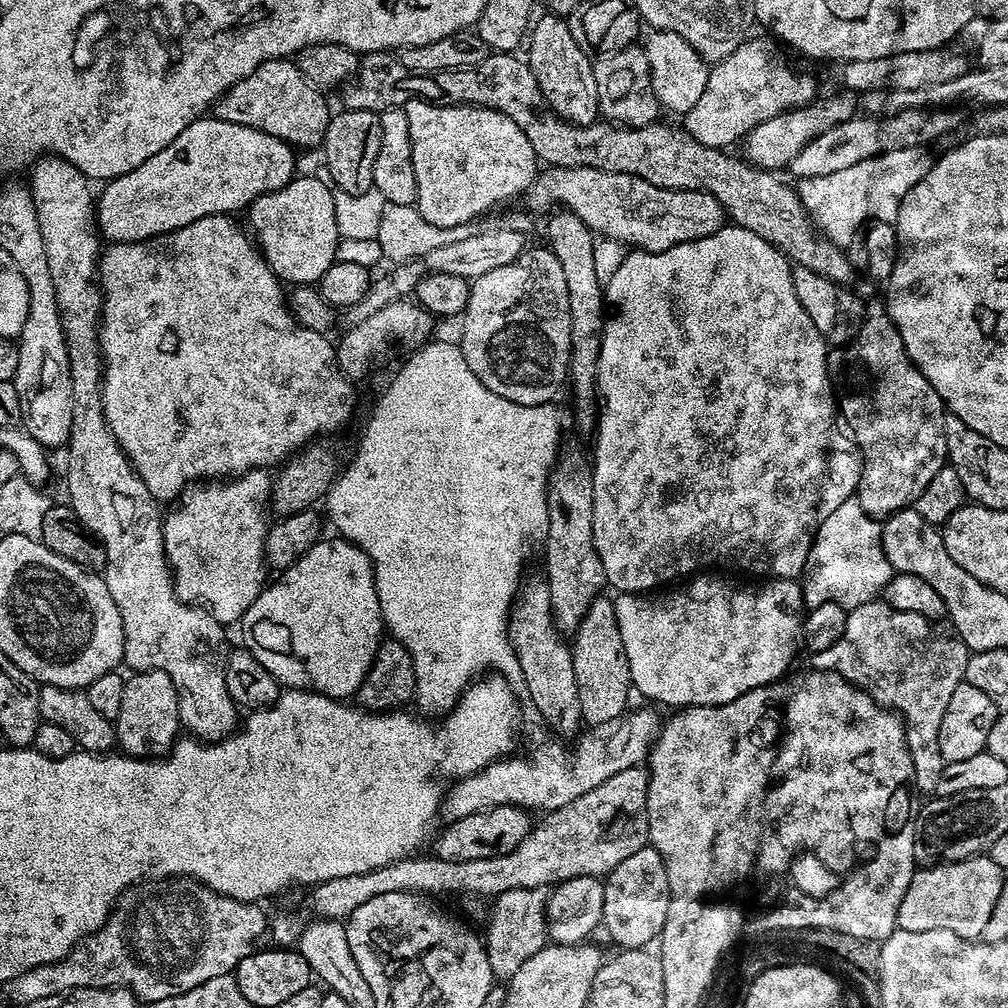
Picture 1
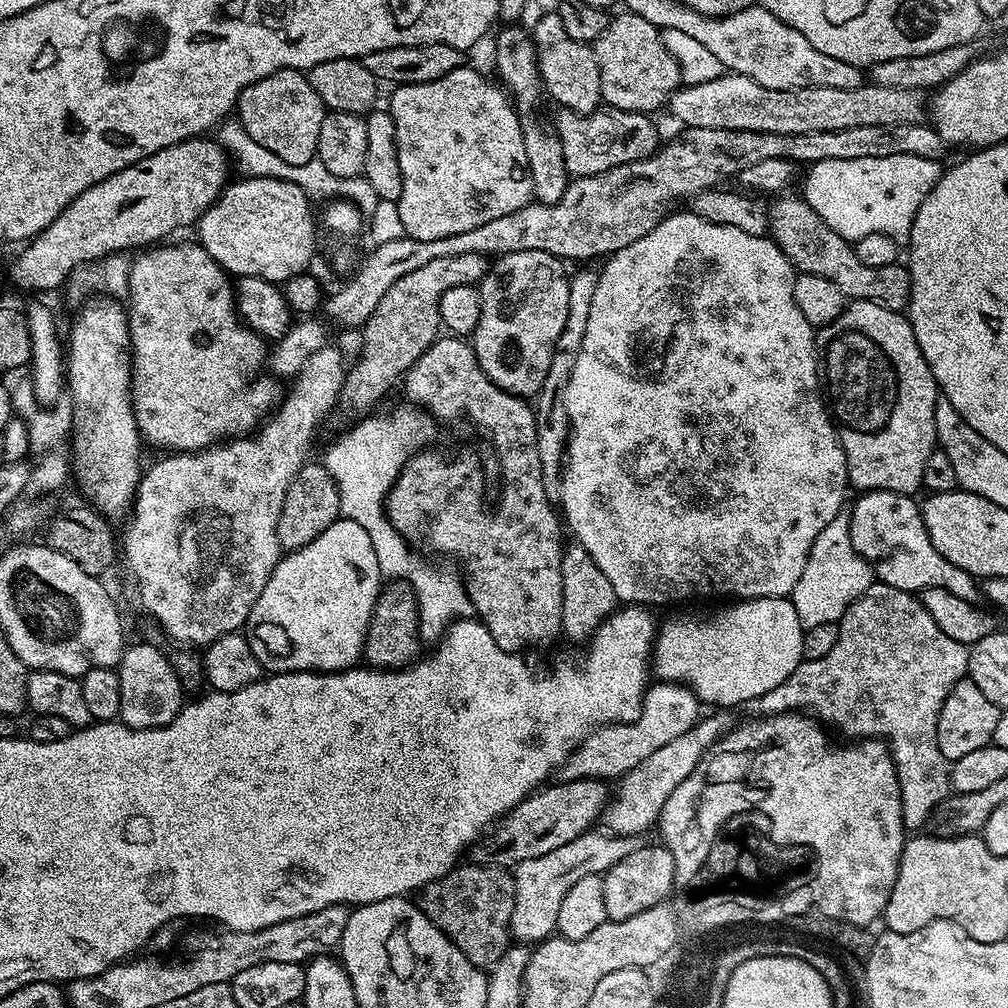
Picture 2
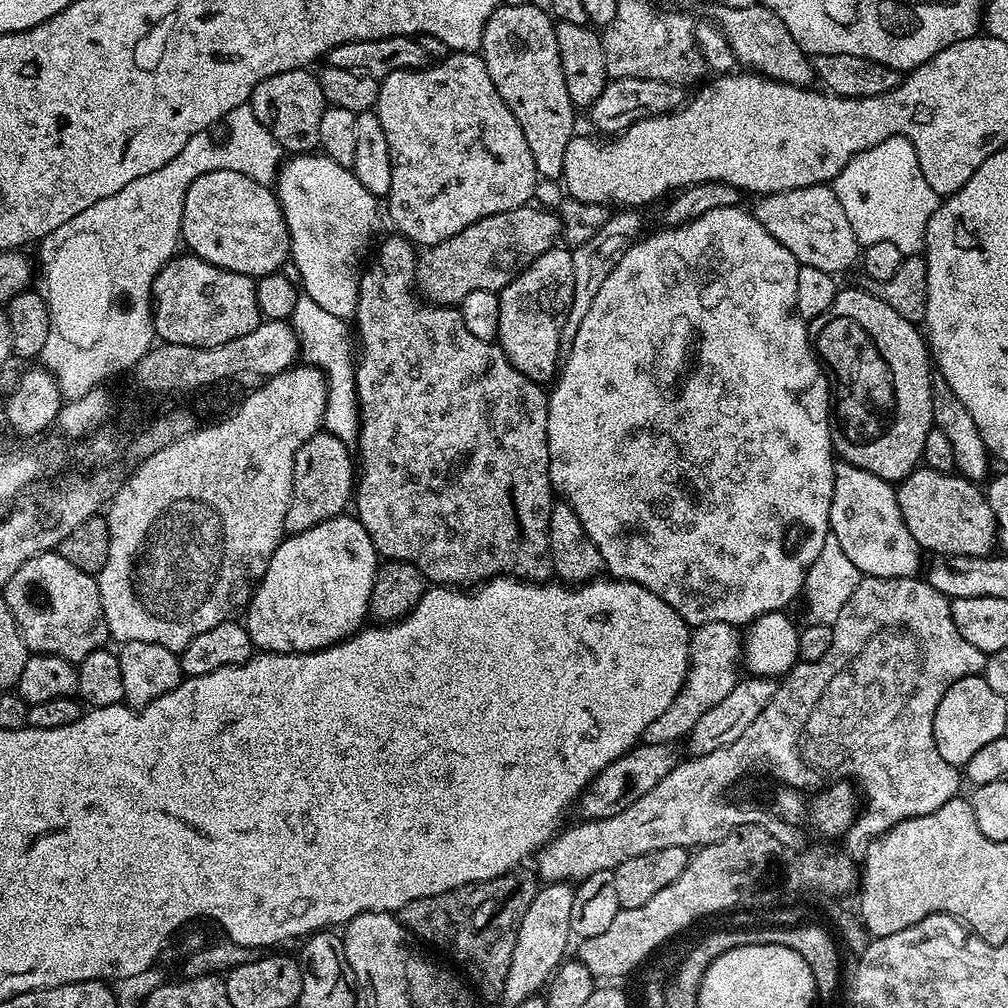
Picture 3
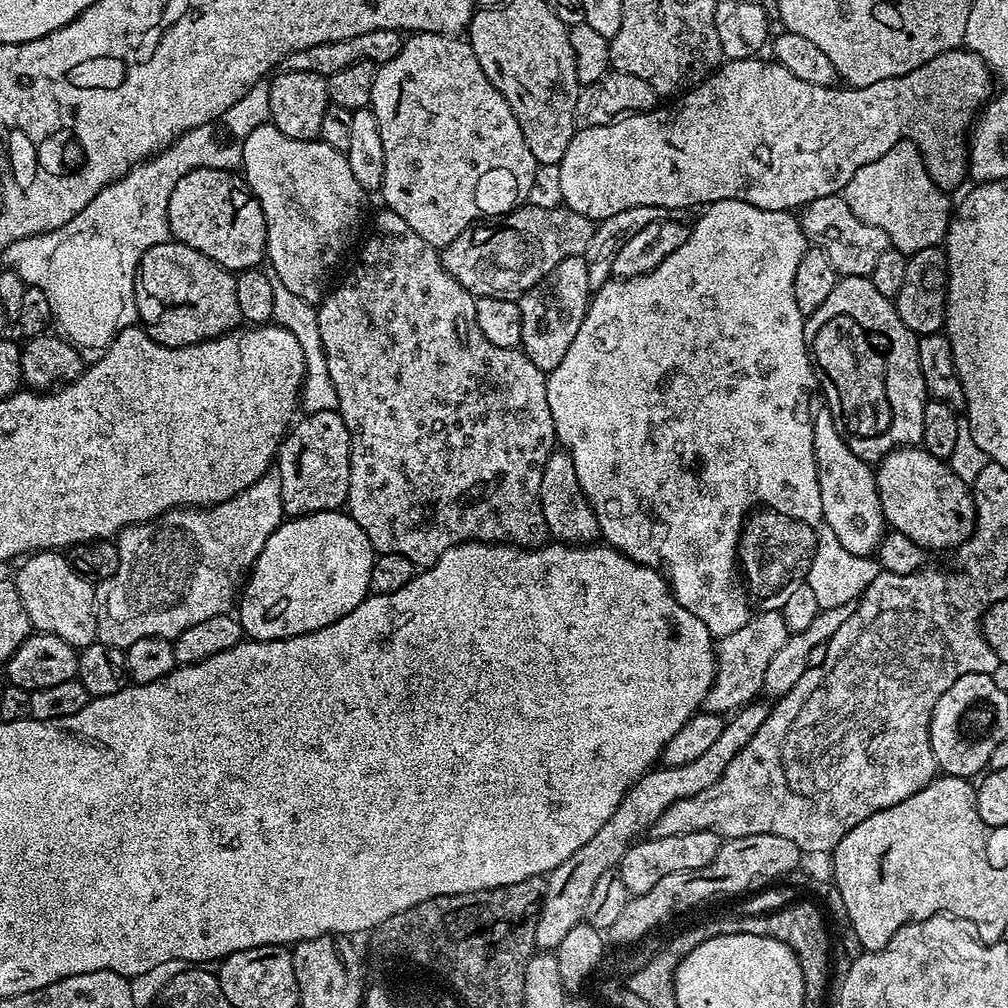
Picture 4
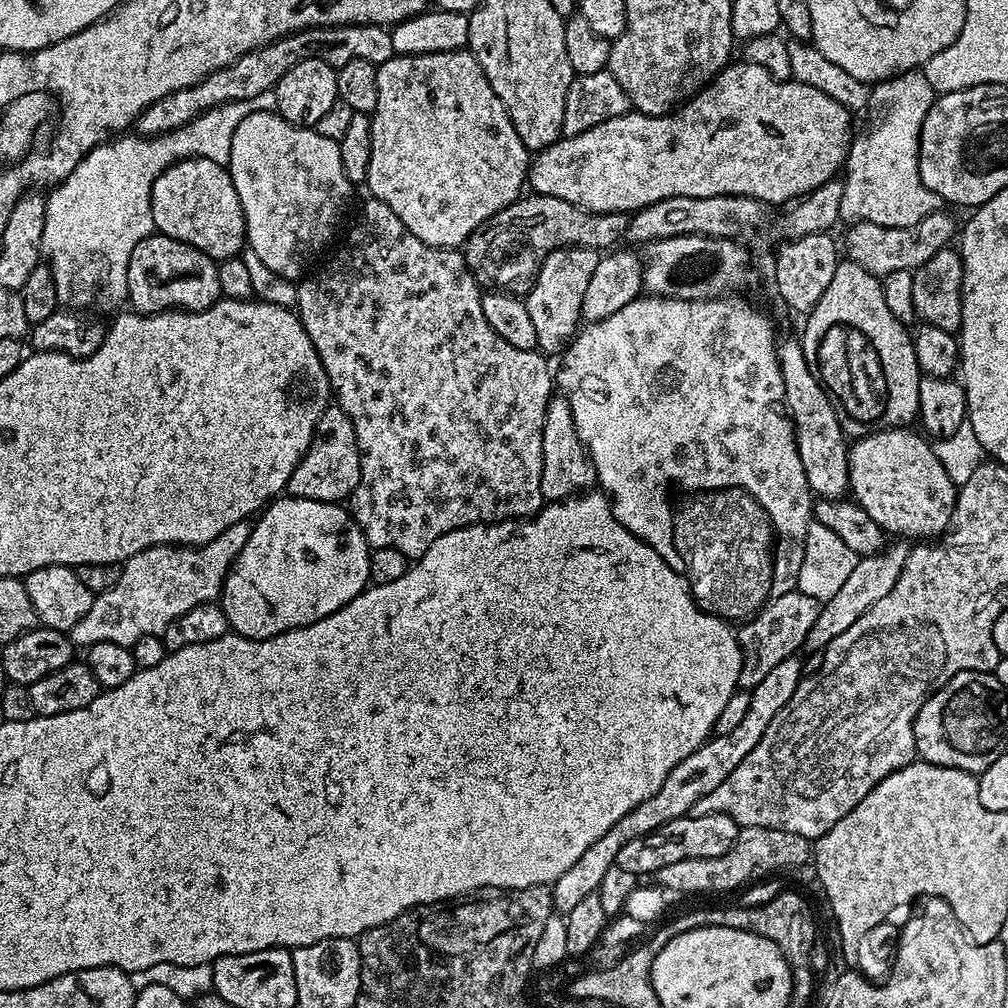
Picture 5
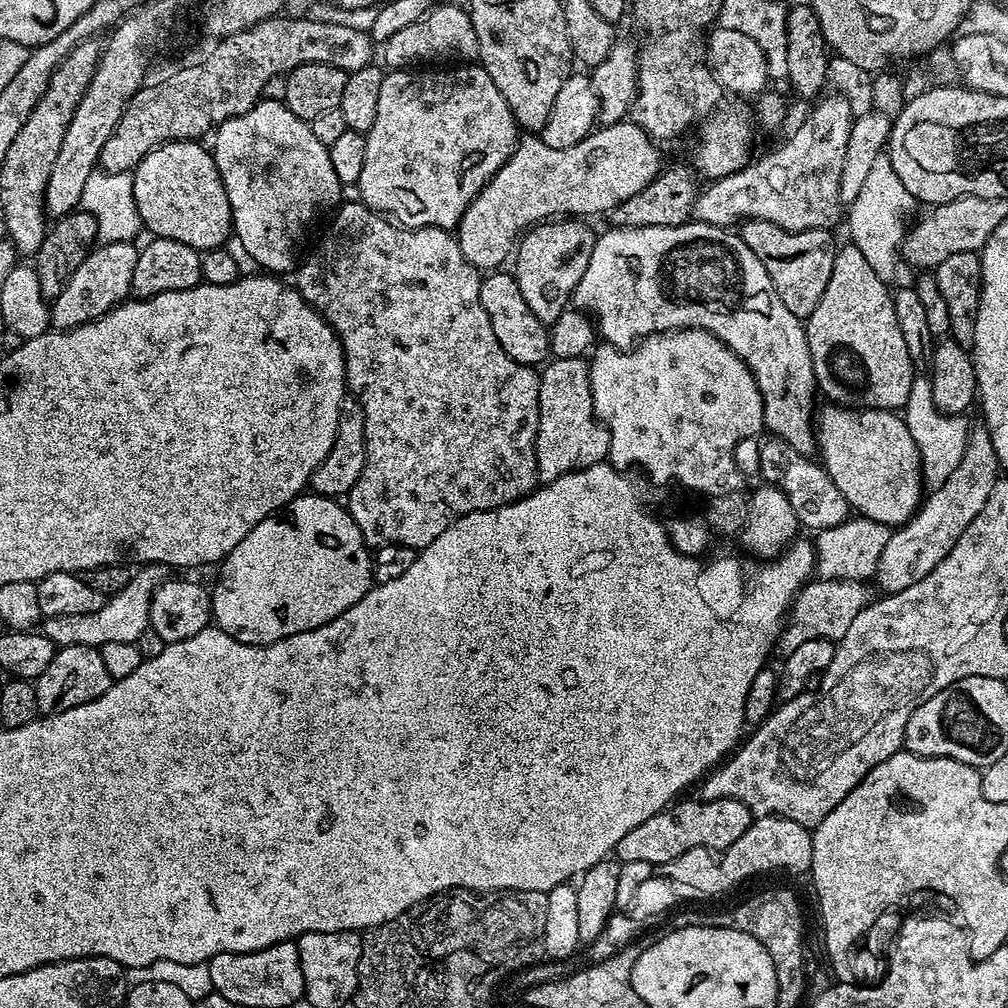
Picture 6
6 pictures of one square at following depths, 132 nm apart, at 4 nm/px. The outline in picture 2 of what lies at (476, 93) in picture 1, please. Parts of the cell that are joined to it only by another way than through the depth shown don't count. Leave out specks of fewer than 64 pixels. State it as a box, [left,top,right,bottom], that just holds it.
[554,107,910,312]

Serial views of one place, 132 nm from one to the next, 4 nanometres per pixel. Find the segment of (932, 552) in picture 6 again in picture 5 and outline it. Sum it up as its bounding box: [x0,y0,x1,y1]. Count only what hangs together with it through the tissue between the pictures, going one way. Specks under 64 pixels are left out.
[804,542,910,653]

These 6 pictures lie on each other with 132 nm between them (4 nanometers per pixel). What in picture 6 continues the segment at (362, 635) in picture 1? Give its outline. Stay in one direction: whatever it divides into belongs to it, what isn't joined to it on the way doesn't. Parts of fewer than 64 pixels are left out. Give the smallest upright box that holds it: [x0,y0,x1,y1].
[211,494,374,644]

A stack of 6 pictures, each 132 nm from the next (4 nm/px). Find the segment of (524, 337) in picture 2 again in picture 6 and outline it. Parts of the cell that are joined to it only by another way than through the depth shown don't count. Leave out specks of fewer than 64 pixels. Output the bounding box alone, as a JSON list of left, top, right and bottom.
[514,218,597,326]

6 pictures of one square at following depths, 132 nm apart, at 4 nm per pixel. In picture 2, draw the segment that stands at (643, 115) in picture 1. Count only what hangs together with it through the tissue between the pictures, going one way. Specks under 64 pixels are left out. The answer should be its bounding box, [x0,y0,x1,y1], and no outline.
[591,10,681,114]

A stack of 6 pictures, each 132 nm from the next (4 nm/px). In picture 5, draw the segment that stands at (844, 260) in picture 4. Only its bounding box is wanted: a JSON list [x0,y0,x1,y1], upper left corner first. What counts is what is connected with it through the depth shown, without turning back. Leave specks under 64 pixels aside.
[842,210,958,278]

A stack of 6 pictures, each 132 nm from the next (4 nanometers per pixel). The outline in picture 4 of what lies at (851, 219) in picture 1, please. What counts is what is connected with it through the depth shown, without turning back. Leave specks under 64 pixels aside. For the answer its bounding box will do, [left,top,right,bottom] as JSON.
[842,142,950,254]

